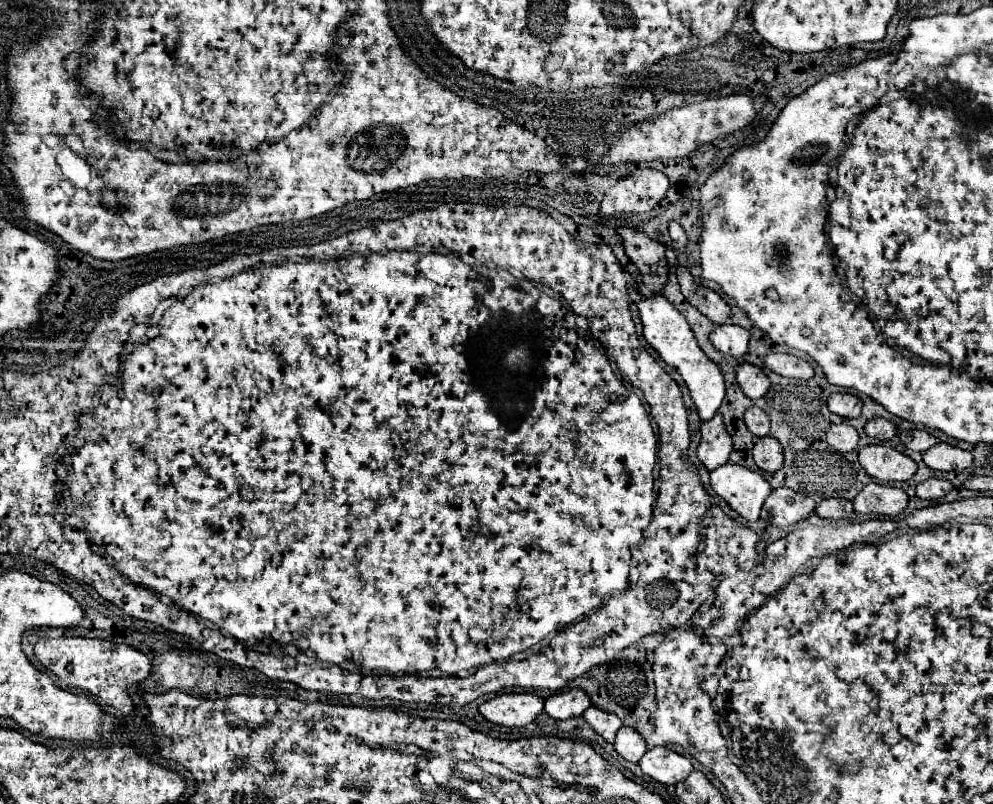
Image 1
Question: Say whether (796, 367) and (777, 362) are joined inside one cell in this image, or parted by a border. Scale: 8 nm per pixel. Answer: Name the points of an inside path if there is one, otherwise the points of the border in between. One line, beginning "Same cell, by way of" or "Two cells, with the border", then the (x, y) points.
Same cell, by way of (786, 371)

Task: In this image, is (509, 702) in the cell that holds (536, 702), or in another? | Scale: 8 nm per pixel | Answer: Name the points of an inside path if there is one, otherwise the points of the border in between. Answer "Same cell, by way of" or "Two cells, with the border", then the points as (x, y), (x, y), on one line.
Same cell, by way of (520, 709)

